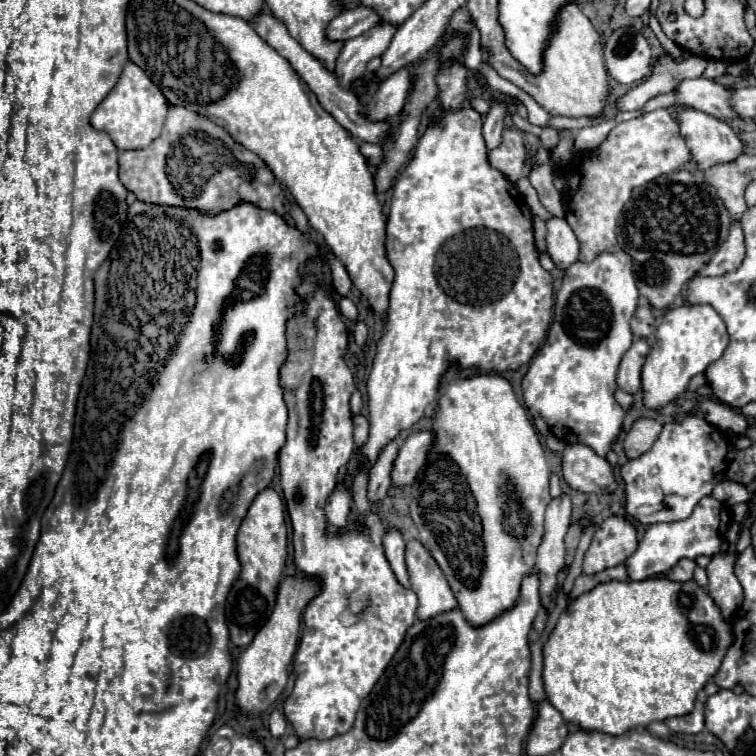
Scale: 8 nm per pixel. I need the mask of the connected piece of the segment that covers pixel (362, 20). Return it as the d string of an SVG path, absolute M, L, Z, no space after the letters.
M360 5L356 9L342 11L338 17L334 17L330 21L326 33L328 33L328 39L332 39L332 41L338 41L338 39L346 41L346 39L362 35L364 31L368 31L370 27L374 27L380 21L382 21L382 17L376 9Z

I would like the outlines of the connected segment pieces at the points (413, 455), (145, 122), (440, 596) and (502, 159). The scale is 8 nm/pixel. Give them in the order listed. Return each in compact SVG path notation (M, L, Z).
M424 431L424 433L414 433L410 435L404 445L398 451L398 457L394 461L392 467L392 485L394 487L404 487L410 485L418 473L418 469L424 465L428 451L432 449L432 433Z
M128 61L114 89L92 113L90 123L94 129L108 133L118 149L142 149L142 147L148 147L160 135L168 107L170 105L166 97L150 81L150 77L136 63Z
M416 539L406 541L406 567L412 589L418 595L418 619L434 617L436 613L444 613L458 605L442 569Z
M504 129L502 145L488 153L490 165L496 167L500 173L504 173L512 183L520 177L528 175L530 167L526 163L526 149L522 143L522 137L516 129Z

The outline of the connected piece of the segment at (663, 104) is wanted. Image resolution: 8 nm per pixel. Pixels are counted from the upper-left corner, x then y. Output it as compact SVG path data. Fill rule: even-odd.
M684 79L676 89L670 93L662 93L652 97L644 111L656 111L656 109L670 109L676 105L692 107L698 111L704 111L718 119L730 119L736 117L736 113L730 107L730 89L724 89L712 79Z

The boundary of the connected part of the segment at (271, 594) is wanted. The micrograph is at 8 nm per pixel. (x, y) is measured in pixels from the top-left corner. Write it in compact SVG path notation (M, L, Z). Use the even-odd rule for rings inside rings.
M268 487L258 493L254 503L250 505L238 535L238 559L242 565L242 573L236 579L228 603L226 603L226 619L232 643L238 647L246 647L258 629L268 621L274 601L276 601L276 585L282 579L282 569L286 561L286 523L284 523L284 505L280 495Z

